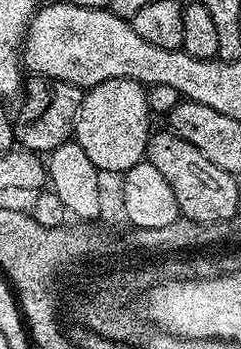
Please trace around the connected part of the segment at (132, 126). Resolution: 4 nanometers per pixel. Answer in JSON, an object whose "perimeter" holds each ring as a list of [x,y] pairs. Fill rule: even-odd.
{"perimeter":[[[124,78],[105,80],[101,84],[90,87],[84,93],[81,108],[75,117],[73,138],[74,141],[81,144],[81,148],[85,148],[85,156],[89,156],[89,160],[93,160],[93,164],[100,172],[104,175],[122,176],[126,174],[129,168],[133,168],[138,162],[144,161],[147,153],[147,142],[153,133],[151,121],[153,121],[153,115],[147,99],[147,87],[142,82],[125,80]]]}

